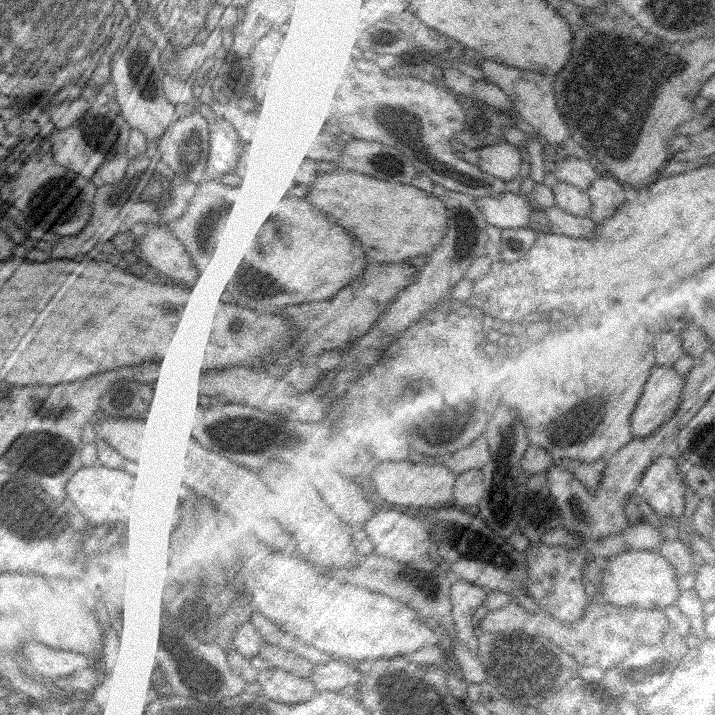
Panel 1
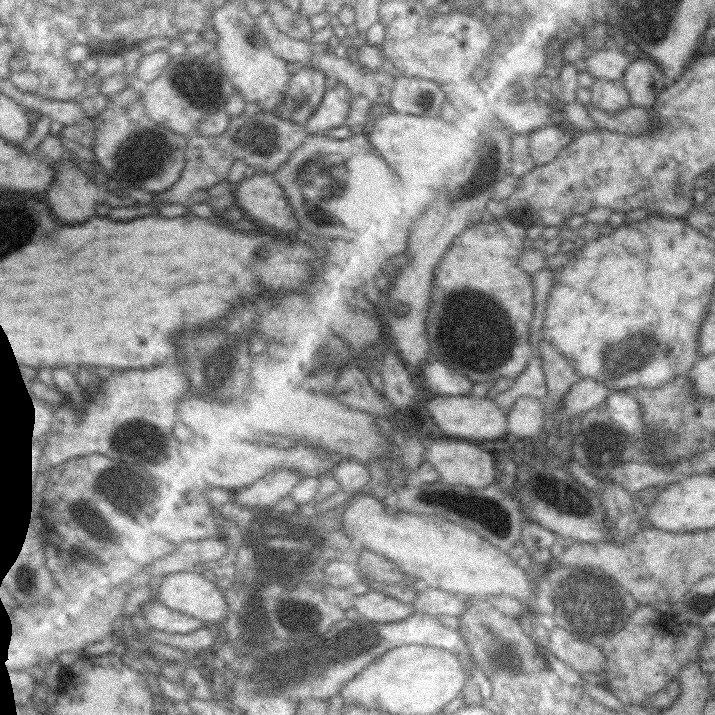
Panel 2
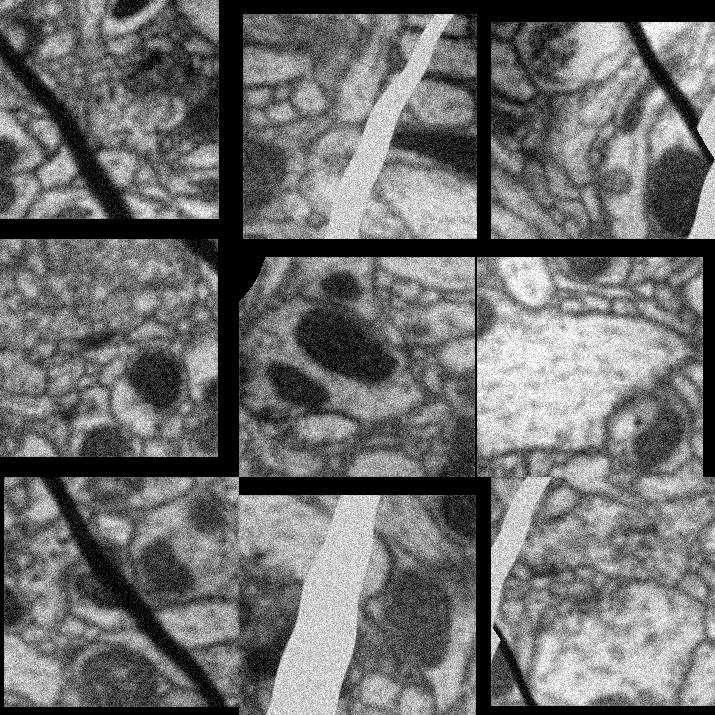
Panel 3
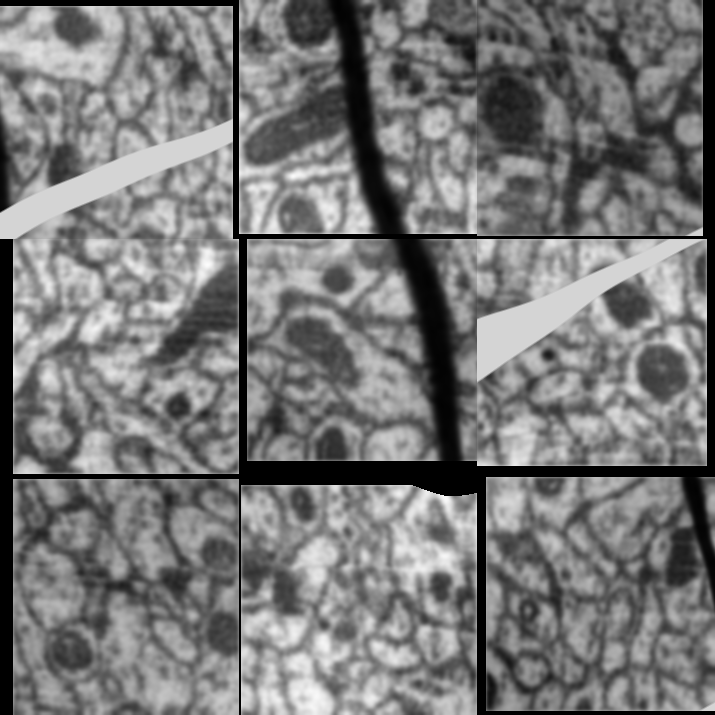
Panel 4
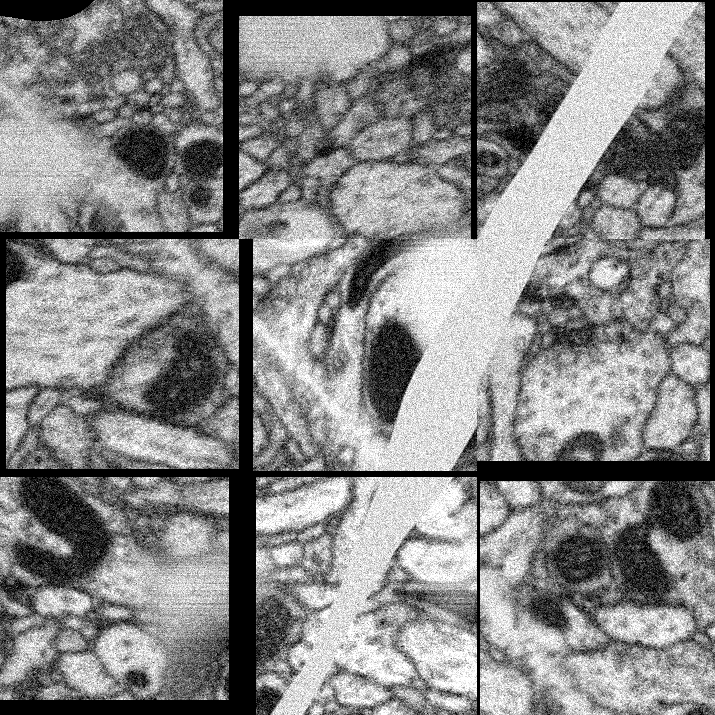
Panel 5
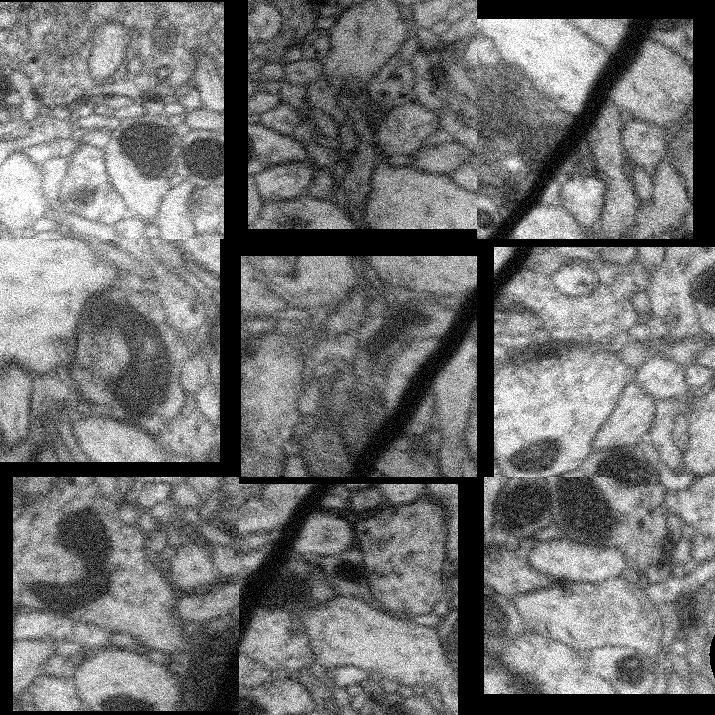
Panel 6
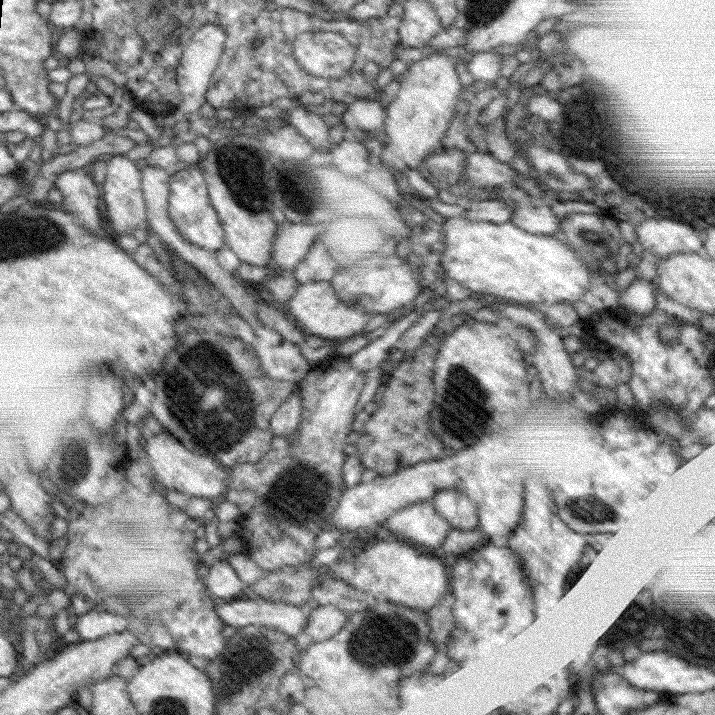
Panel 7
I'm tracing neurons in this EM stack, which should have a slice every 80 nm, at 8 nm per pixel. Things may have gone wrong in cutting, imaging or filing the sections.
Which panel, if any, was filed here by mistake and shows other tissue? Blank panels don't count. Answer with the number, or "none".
4

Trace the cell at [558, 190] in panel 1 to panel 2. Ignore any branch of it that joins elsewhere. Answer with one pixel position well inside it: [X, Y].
[612, 98]

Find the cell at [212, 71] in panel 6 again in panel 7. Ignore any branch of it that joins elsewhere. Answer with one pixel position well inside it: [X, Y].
[312, 126]

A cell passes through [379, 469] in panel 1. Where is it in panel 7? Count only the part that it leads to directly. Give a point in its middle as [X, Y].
[421, 524]

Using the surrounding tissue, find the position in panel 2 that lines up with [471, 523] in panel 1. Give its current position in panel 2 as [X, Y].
[530, 457]

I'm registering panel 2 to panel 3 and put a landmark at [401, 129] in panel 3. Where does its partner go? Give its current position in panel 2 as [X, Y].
[422, 489]

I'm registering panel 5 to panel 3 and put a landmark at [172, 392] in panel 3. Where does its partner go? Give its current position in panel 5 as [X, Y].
[155, 157]

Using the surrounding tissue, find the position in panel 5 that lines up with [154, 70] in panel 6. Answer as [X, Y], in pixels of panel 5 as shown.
[147, 83]

